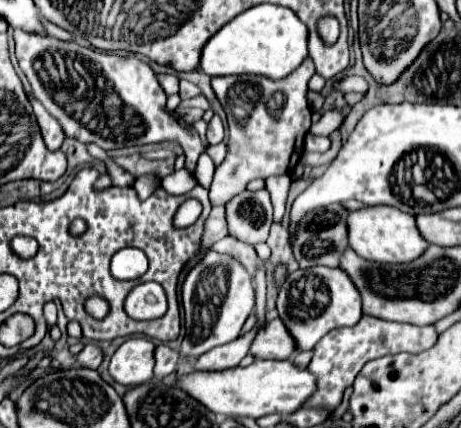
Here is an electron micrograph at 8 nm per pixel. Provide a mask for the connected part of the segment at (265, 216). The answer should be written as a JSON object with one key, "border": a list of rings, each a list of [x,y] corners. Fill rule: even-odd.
{"border":[[[241,192],[227,204],[227,224],[229,234],[237,240],[257,244],[265,242],[269,236],[269,228],[273,224],[273,206],[269,192]]]}

